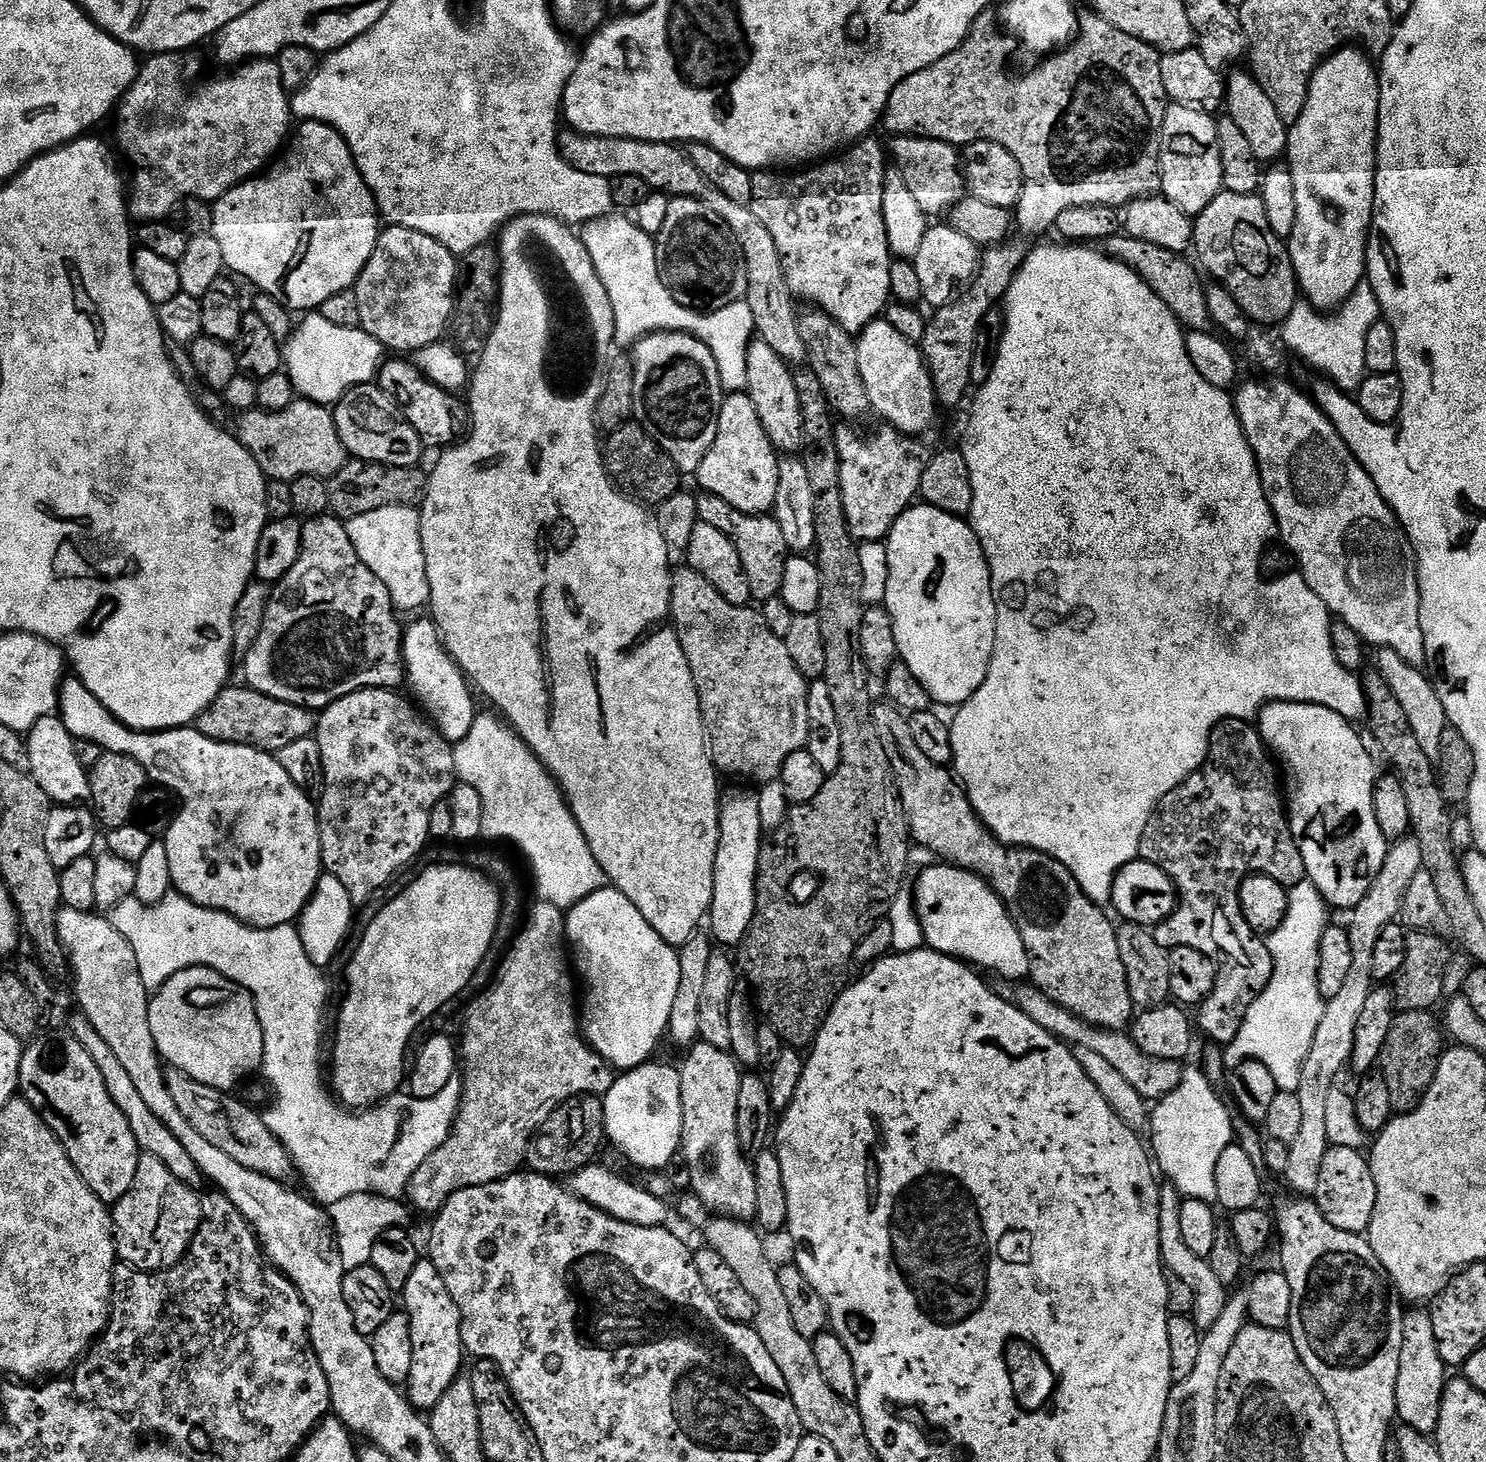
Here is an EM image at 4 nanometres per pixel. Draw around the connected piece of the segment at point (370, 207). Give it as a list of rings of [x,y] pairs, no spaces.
[[[305,120],[295,129],[294,139],[291,141],[291,144],[287,151],[283,153],[283,156],[285,155],[284,164],[278,165],[276,169],[273,167],[263,174],[253,176],[251,180],[244,181],[237,188],[231,188],[221,200],[212,204],[211,235],[216,236],[218,238],[218,246],[222,246],[224,266],[229,273],[237,272],[237,274],[232,274],[239,277],[241,281],[243,281],[242,279],[249,280],[256,287],[256,290],[272,296],[293,313],[308,314],[313,310],[319,310],[322,302],[326,302],[326,298],[330,298],[339,292],[349,291],[356,281],[359,280],[360,272],[370,262],[370,258],[376,249],[376,243],[382,231],[382,217],[376,207],[376,196],[372,189],[369,188],[367,182],[364,181],[364,175],[360,172],[356,155],[353,154],[350,146],[338,129],[317,120]]]

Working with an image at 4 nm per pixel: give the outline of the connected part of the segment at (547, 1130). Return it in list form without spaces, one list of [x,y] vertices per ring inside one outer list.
[[[576,1096],[554,1110],[550,1118],[536,1133],[534,1143],[529,1147],[526,1157],[526,1164],[533,1172],[539,1172],[542,1176],[551,1176],[553,1178],[570,1178],[578,1170],[587,1168],[589,1164],[597,1159],[600,1147],[606,1144],[606,1133],[604,1130],[604,1101],[598,1096]]]

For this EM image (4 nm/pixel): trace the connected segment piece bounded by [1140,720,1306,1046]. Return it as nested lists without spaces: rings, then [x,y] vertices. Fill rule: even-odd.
[[[1226,720],[1212,731],[1204,765],[1195,774],[1186,777],[1184,783],[1179,784],[1173,792],[1166,794],[1166,798],[1162,798],[1142,834],[1140,856],[1156,864],[1170,877],[1178,897],[1176,911],[1171,918],[1163,920],[1154,929],[1158,946],[1169,950],[1198,950],[1216,964],[1216,985],[1212,997],[1198,1008],[1199,1031],[1201,1028],[1216,1046],[1232,1046],[1228,1044],[1241,1039],[1242,1022],[1250,1006],[1254,1006],[1272,977],[1272,955],[1267,943],[1250,930],[1242,914],[1242,882],[1247,876],[1259,874],[1274,878],[1274,882],[1291,890],[1306,880],[1302,854],[1288,819],[1286,800],[1285,797],[1284,800],[1280,797],[1280,784],[1282,788],[1277,765],[1270,755],[1268,745],[1260,737],[1259,727],[1253,726],[1247,720]]]

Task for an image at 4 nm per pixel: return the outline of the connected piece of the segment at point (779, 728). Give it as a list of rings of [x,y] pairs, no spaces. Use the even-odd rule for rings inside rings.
[[[687,566],[677,567],[672,577],[671,623],[674,625],[678,638],[682,642],[682,650],[686,654],[686,662],[690,662],[690,670],[694,674],[694,686],[698,686],[698,698],[702,706],[704,731],[708,733],[708,747],[712,754],[713,764],[725,777],[727,777],[726,775],[741,776],[744,780],[757,780],[757,785],[760,786],[769,784],[772,780],[779,780],[780,771],[786,762],[786,758],[790,758],[790,754],[795,752],[805,751],[808,747],[808,735],[810,734],[810,717],[807,709],[808,702],[806,702],[810,681],[802,674],[802,670],[798,670],[798,666],[794,666],[794,661],[790,658],[790,650],[786,650],[784,645],[784,638],[777,636],[770,630],[766,624],[766,618],[763,617],[760,610],[752,606],[743,608],[726,602],[726,598],[722,598],[722,594],[718,594],[718,590],[714,590],[714,586],[710,586],[710,582],[706,582],[706,578],[702,578],[702,574],[698,574]]]

